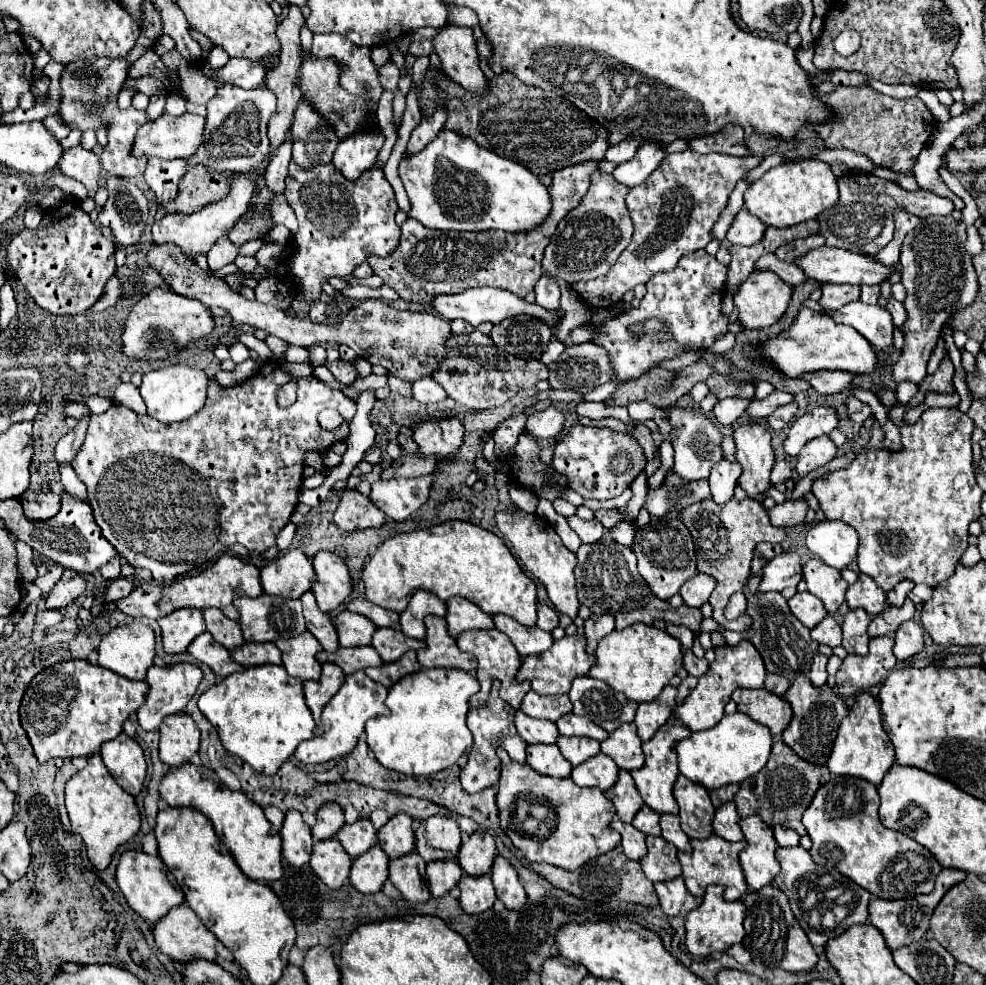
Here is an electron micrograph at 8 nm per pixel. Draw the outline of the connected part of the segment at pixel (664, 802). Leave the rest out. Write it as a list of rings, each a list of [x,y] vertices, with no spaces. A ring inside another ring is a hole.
[[[665,722],[655,734],[651,740],[647,740],[643,744],[643,752],[645,752],[645,766],[639,768],[639,770],[633,770],[631,776],[635,780],[635,786],[643,798],[645,804],[649,804],[657,814],[677,814],[677,802],[673,798],[673,784],[679,776],[679,766],[677,766],[677,744],[685,738],[689,738],[689,730],[679,724],[679,722]]]

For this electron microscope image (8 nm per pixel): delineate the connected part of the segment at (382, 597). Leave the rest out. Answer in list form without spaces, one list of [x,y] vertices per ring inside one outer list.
[[[449,520],[431,528],[403,532],[393,538],[387,538],[377,552],[369,558],[369,562],[363,568],[363,582],[365,582],[365,598],[381,608],[389,608],[395,612],[403,612],[409,598],[415,590],[427,590],[437,594],[443,602],[451,596],[463,596],[477,604],[487,614],[505,614],[513,620],[517,620],[523,626],[535,626],[537,616],[537,588],[535,584],[523,574],[517,560],[509,552],[509,548],[503,544],[501,538],[497,538],[493,532],[479,528],[475,524],[463,522],[463,520]]]

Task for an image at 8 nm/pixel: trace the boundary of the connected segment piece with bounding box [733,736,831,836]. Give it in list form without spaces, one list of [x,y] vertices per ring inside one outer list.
[[[777,736],[773,742],[769,762],[765,764],[765,768],[761,772],[757,772],[755,776],[741,782],[741,788],[735,794],[733,802],[735,802],[741,818],[759,814],[765,824],[769,824],[769,826],[781,824],[781,826],[793,828],[799,836],[803,836],[805,826],[801,822],[801,816],[809,808],[809,802],[813,800],[819,786],[829,782],[829,778],[831,776],[829,776],[827,766],[817,766],[811,762],[805,762],[803,758],[793,754],[793,750],[781,740],[781,736]]]

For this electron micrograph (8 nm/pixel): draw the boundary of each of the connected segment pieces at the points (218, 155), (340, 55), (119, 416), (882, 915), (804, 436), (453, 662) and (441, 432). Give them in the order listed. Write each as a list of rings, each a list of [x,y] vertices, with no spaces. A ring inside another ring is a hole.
[[[229,82],[221,84],[217,88],[217,94],[207,104],[207,124],[203,144],[199,146],[195,156],[199,158],[201,164],[209,166],[209,170],[251,174],[257,166],[265,162],[269,154],[267,124],[273,110],[275,110],[275,94],[267,86],[245,90]]]
[[[315,34],[313,38],[313,48],[311,52],[315,54],[315,58],[335,58],[335,62],[341,68],[341,76],[339,76],[339,84],[349,92],[349,94],[365,94],[367,96],[367,104],[373,112],[377,112],[377,104],[379,98],[383,94],[383,86],[379,82],[379,70],[371,60],[371,48],[367,46],[355,46],[353,42],[349,42],[345,36],[341,34]]]
[[[273,362],[265,364],[259,374],[255,374],[253,378],[231,386],[231,388],[223,388],[215,378],[209,378],[209,388],[207,388],[207,402],[203,406],[203,410],[197,416],[191,416],[189,420],[183,422],[173,422],[173,424],[163,424],[157,422],[155,418],[149,418],[149,414],[139,416],[133,410],[113,404],[107,412],[99,414],[99,416],[91,416],[89,428],[87,428],[87,436],[85,442],[79,450],[79,454],[73,458],[71,466],[77,472],[77,476],[81,478],[81,482],[87,486],[87,494],[89,494],[89,504],[93,508],[93,516],[95,522],[99,524],[103,536],[115,546],[115,550],[133,566],[133,568],[145,568],[151,572],[153,580],[157,582],[173,582],[177,576],[187,574],[189,570],[195,570],[199,566],[207,566],[211,562],[215,562],[229,546],[233,544],[243,544],[247,550],[253,552],[263,552],[271,546],[275,546],[275,536],[277,532],[289,522],[289,516],[293,514],[295,506],[297,506],[297,496],[301,490],[301,480],[303,480],[303,454],[307,450],[315,450],[321,452],[325,448],[329,448],[335,440],[339,438],[347,438],[349,434],[349,422],[355,414],[355,402],[351,398],[347,398],[341,390],[333,390],[327,384],[323,384],[321,380],[317,380],[315,376],[307,376],[297,380],[297,402],[289,408],[279,408],[277,406],[277,390],[287,384],[291,380],[289,374],[285,374],[279,366],[273,366]],[[325,408],[333,408],[339,414],[343,414],[343,424],[335,430],[323,430],[317,416],[321,410]]]
[[[943,868],[941,874],[937,876],[937,882],[935,882],[935,890],[927,896],[917,896],[917,898],[907,898],[907,900],[881,900],[881,898],[873,898],[869,902],[869,922],[879,928],[879,932],[885,936],[885,942],[891,950],[895,948],[901,948],[901,946],[907,946],[909,942],[917,942],[925,936],[927,932],[927,926],[929,926],[929,920],[933,916],[933,910],[935,906],[939,904],[939,900],[943,898],[943,894],[965,880],[965,872],[961,870],[955,870],[955,868]]]
[[[817,406],[811,412],[797,418],[787,432],[785,440],[785,454],[797,456],[799,450],[817,436],[829,434],[833,428],[839,426],[839,414],[833,406]]]
[[[429,614],[425,618],[425,648],[417,650],[417,660],[423,668],[461,668],[467,672],[475,672],[477,662],[473,654],[457,648],[455,640],[449,636],[445,620]]]
[[[449,416],[449,418],[433,418],[431,422],[417,422],[413,426],[413,440],[419,444],[419,452],[423,456],[449,456],[455,454],[459,450],[459,446],[463,444],[463,422],[457,416]]]

